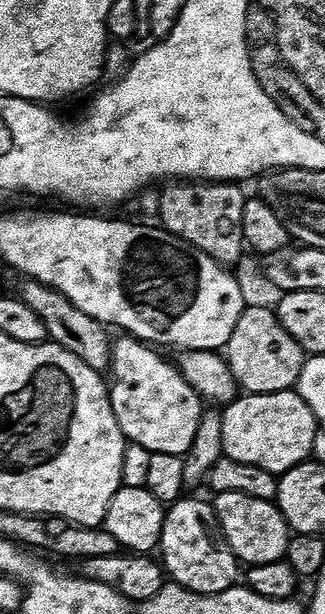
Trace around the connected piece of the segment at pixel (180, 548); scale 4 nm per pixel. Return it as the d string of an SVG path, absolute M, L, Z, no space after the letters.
M181 497L179 500L171 503L165 509L164 523L158 543L158 558L164 567L165 575L171 581L190 588L196 594L213 594L222 592L226 588L237 585L236 566L238 559L234 551L228 547L228 542L223 534L220 533L220 523L216 520L216 511L212 508L211 501L203 502L200 498Z

